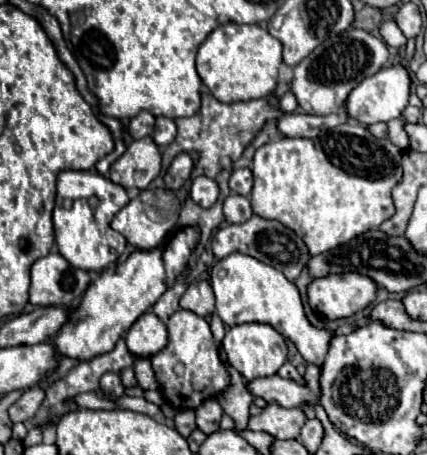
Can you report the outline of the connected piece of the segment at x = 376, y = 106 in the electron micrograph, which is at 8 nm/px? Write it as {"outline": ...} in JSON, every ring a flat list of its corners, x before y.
{"outline":[[395,64,395,66,385,66,371,78,365,78,347,98,347,114,351,118,361,120,363,124,373,124,373,122,389,122,393,118,399,118,401,112,405,110,409,102,409,88,411,88,411,78,405,66]]}

